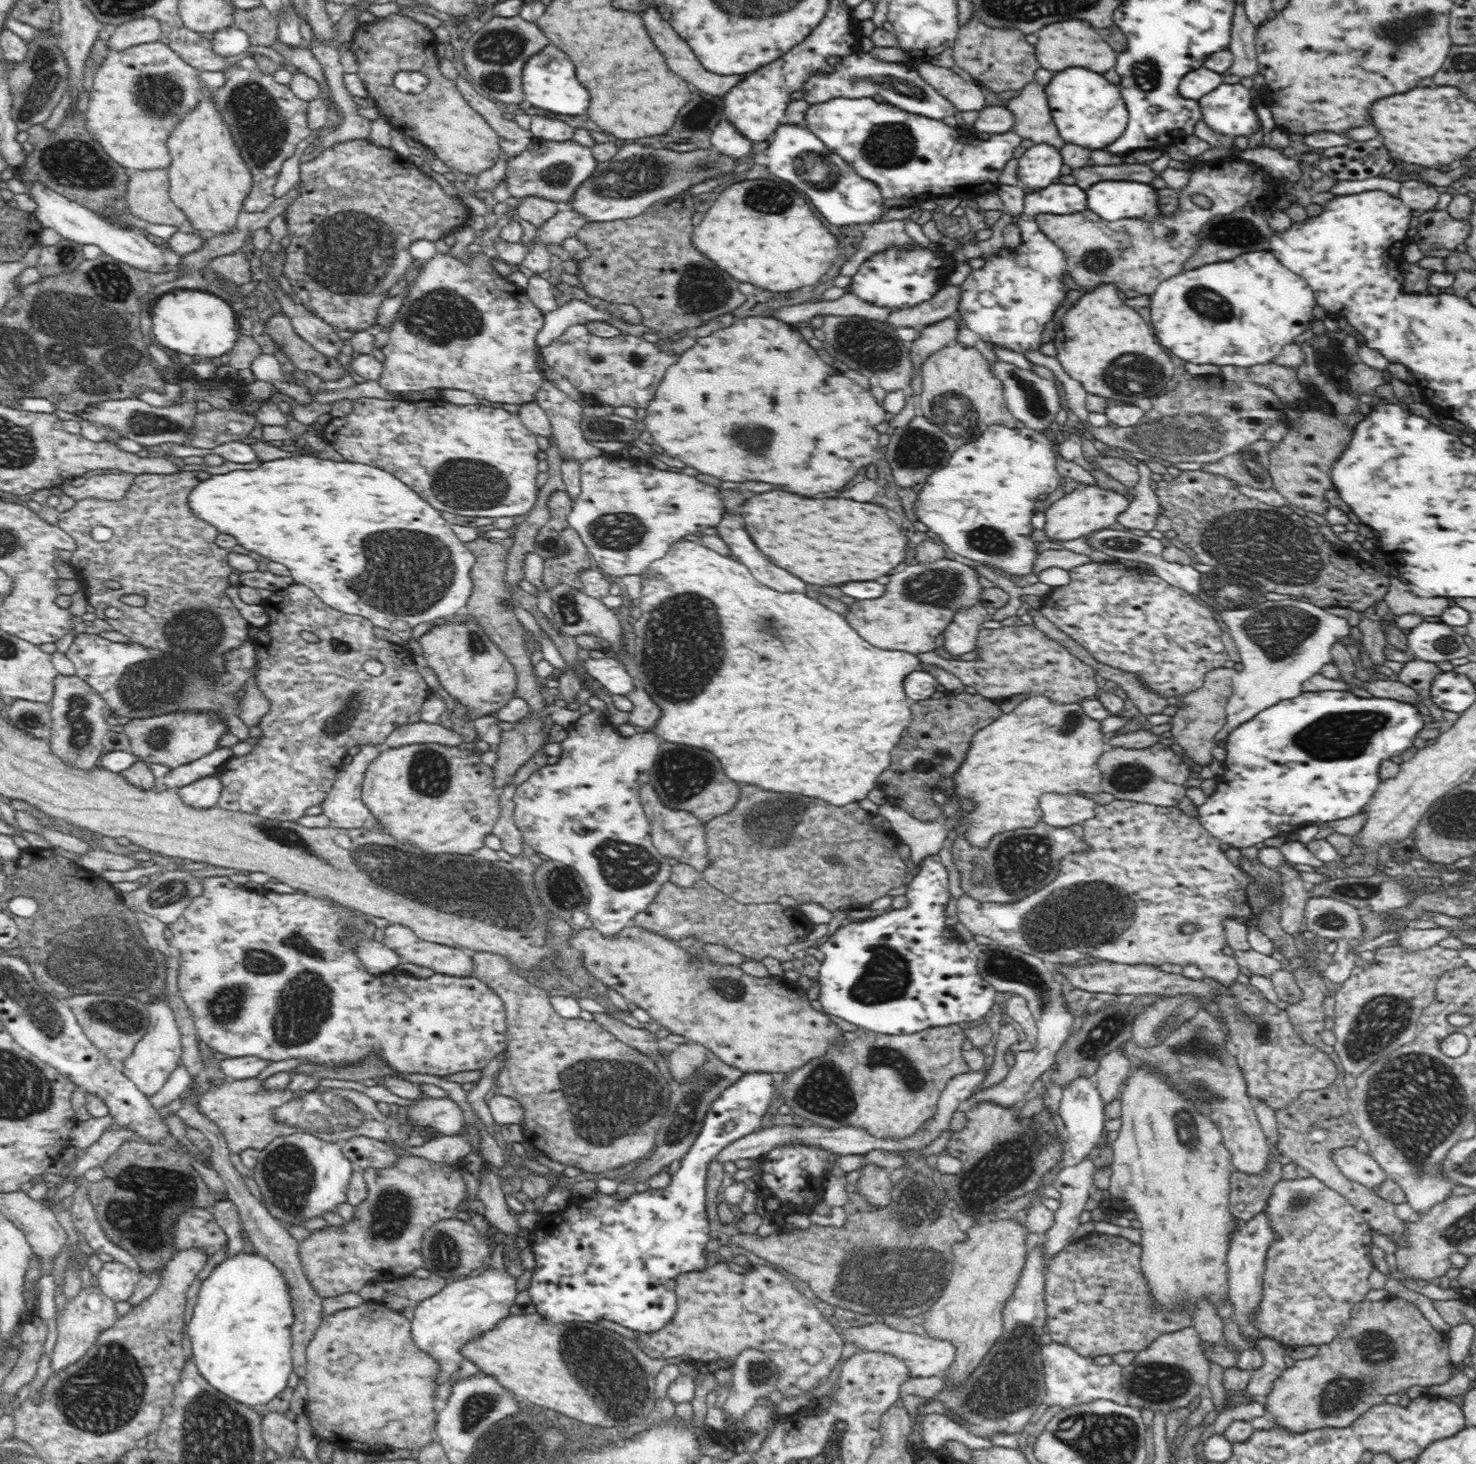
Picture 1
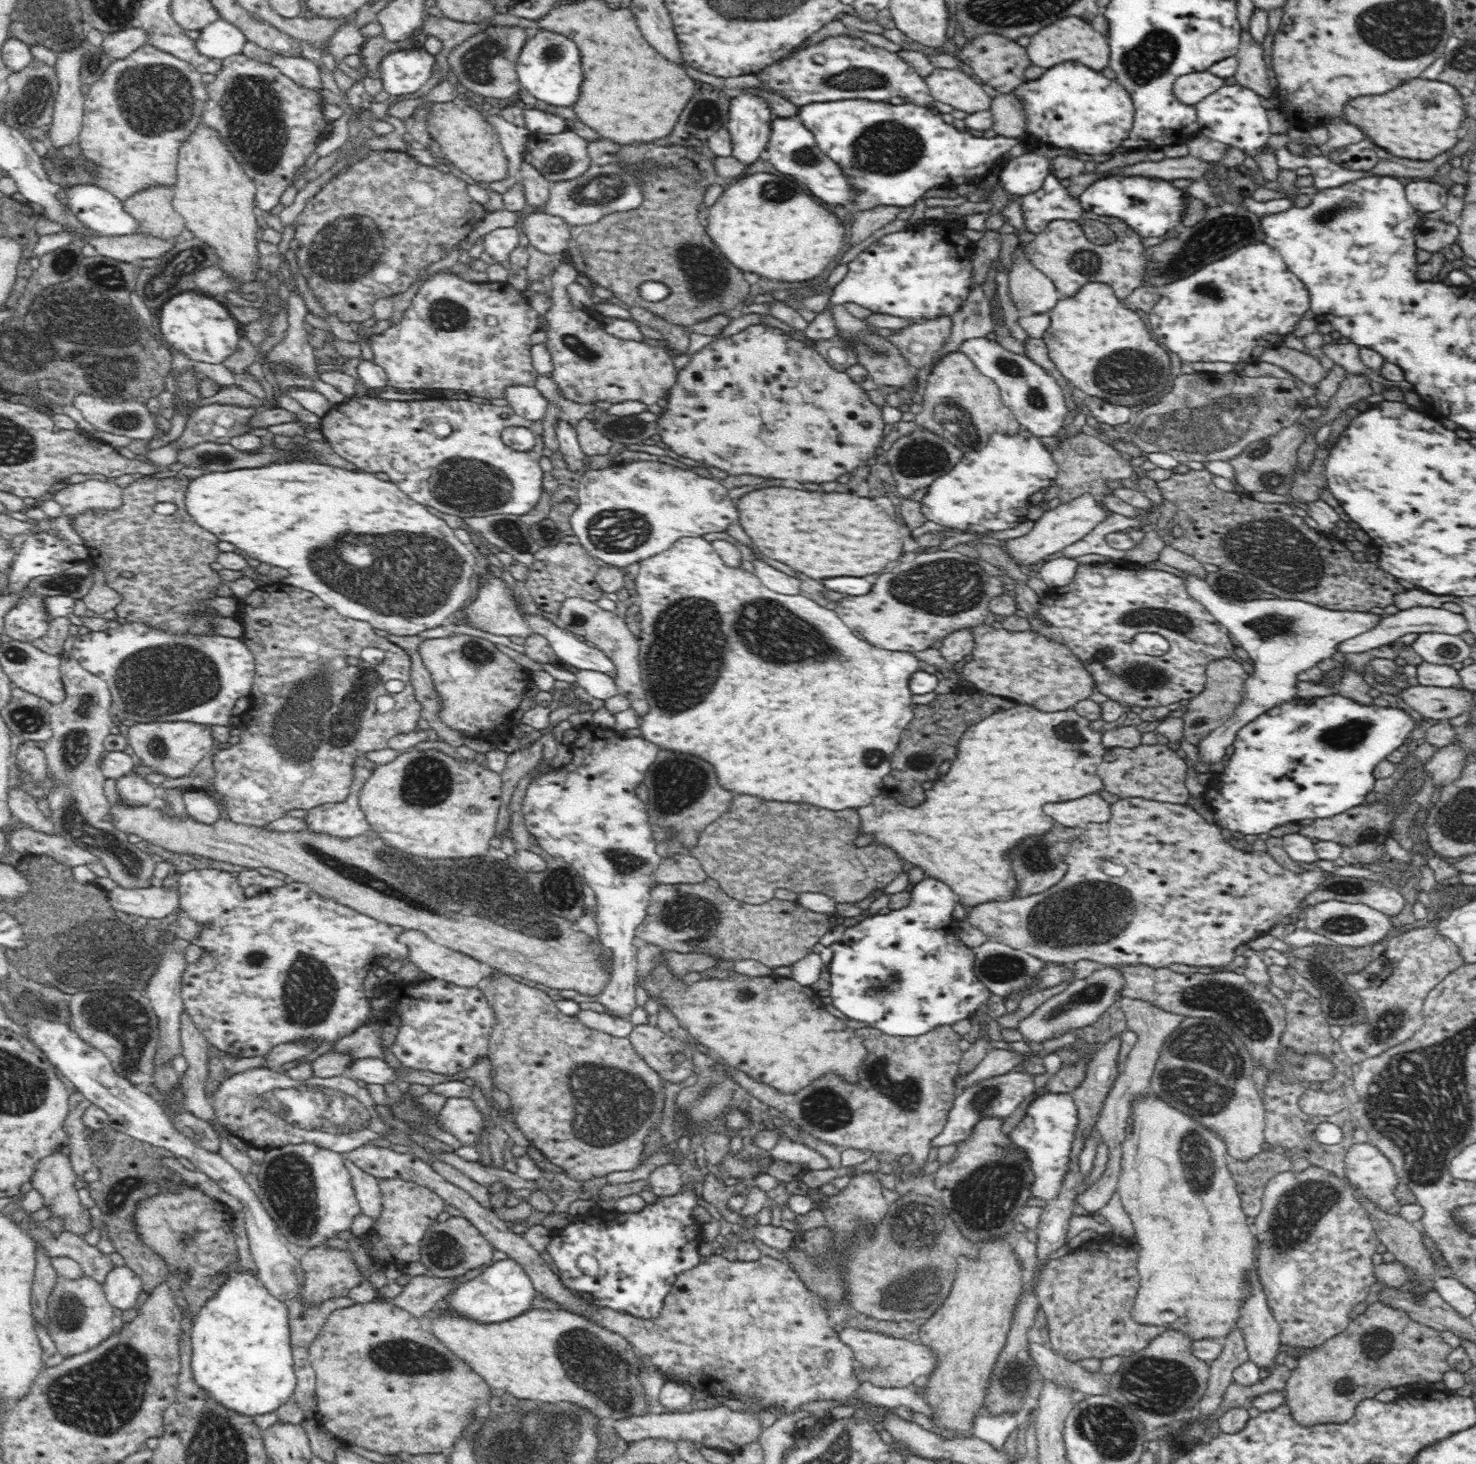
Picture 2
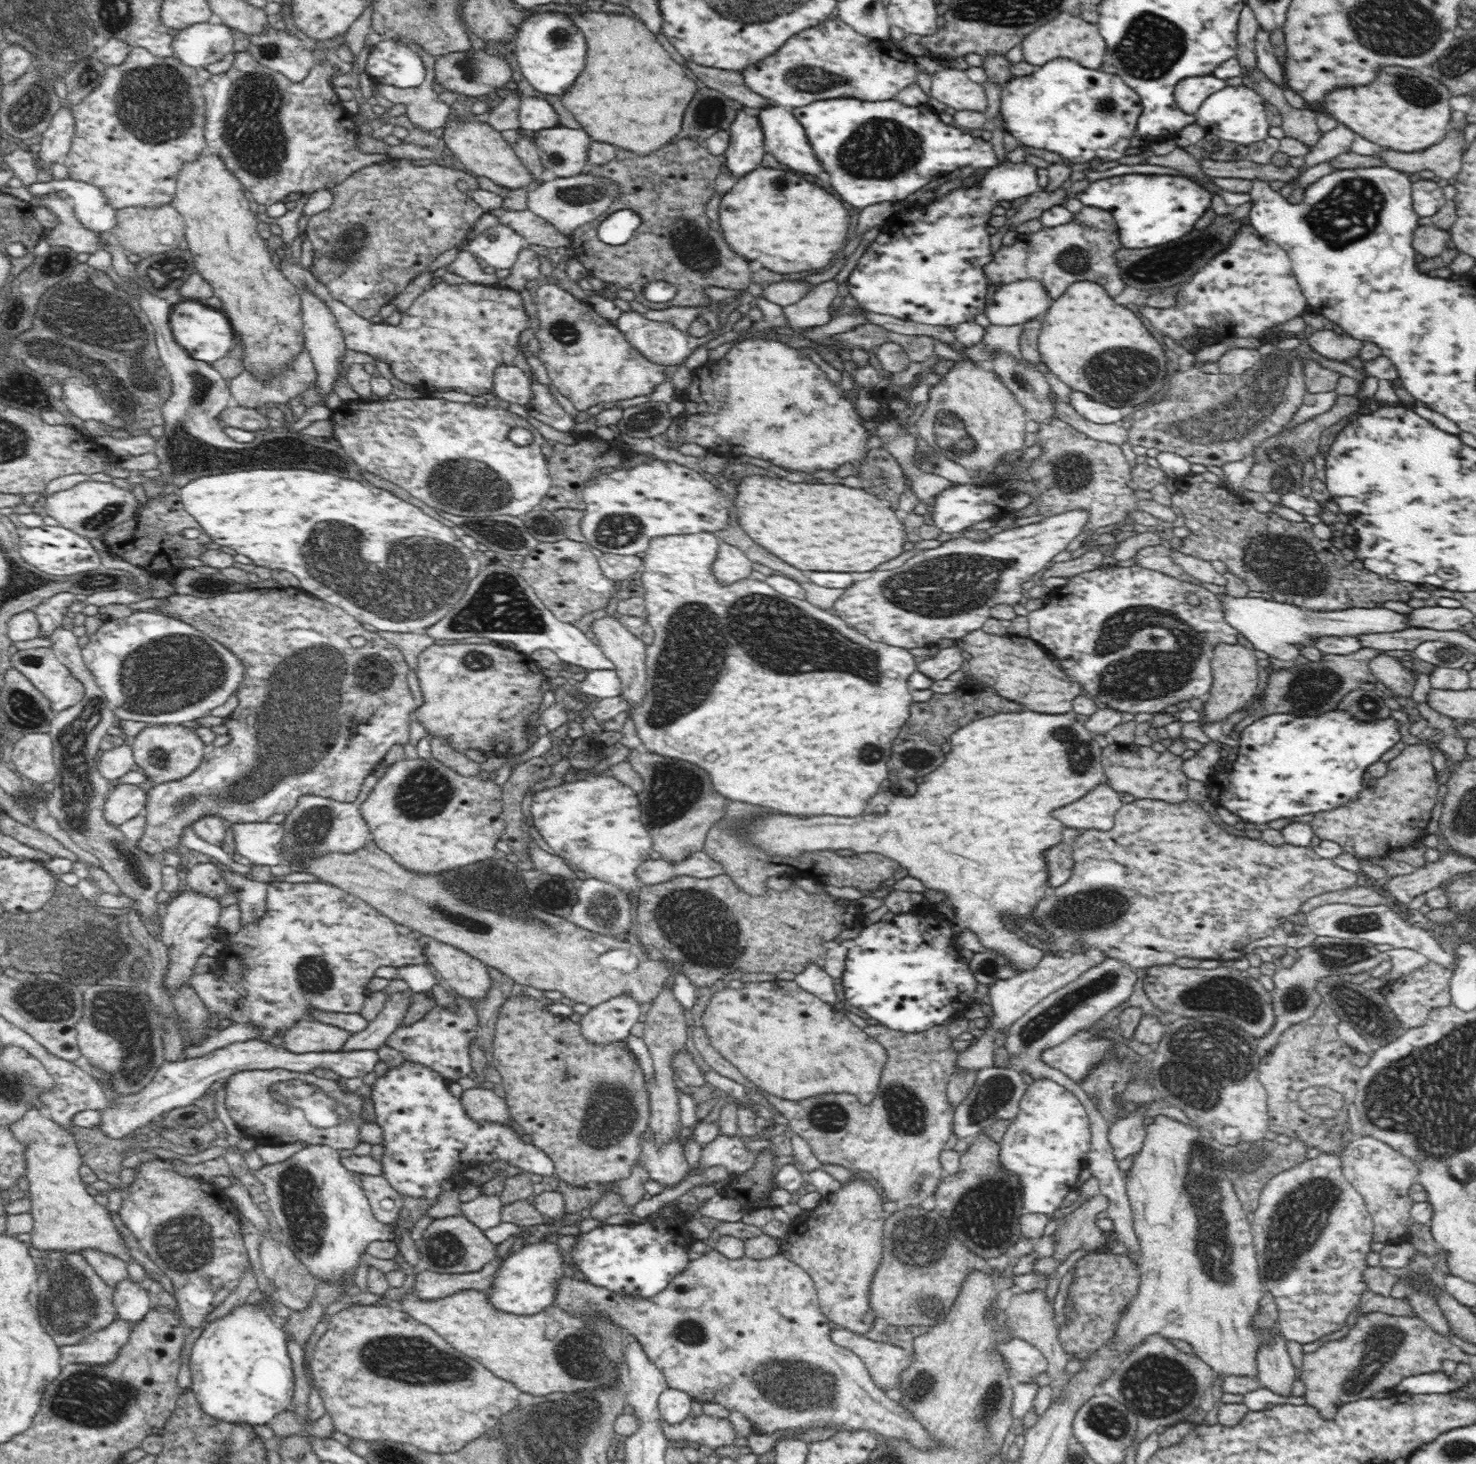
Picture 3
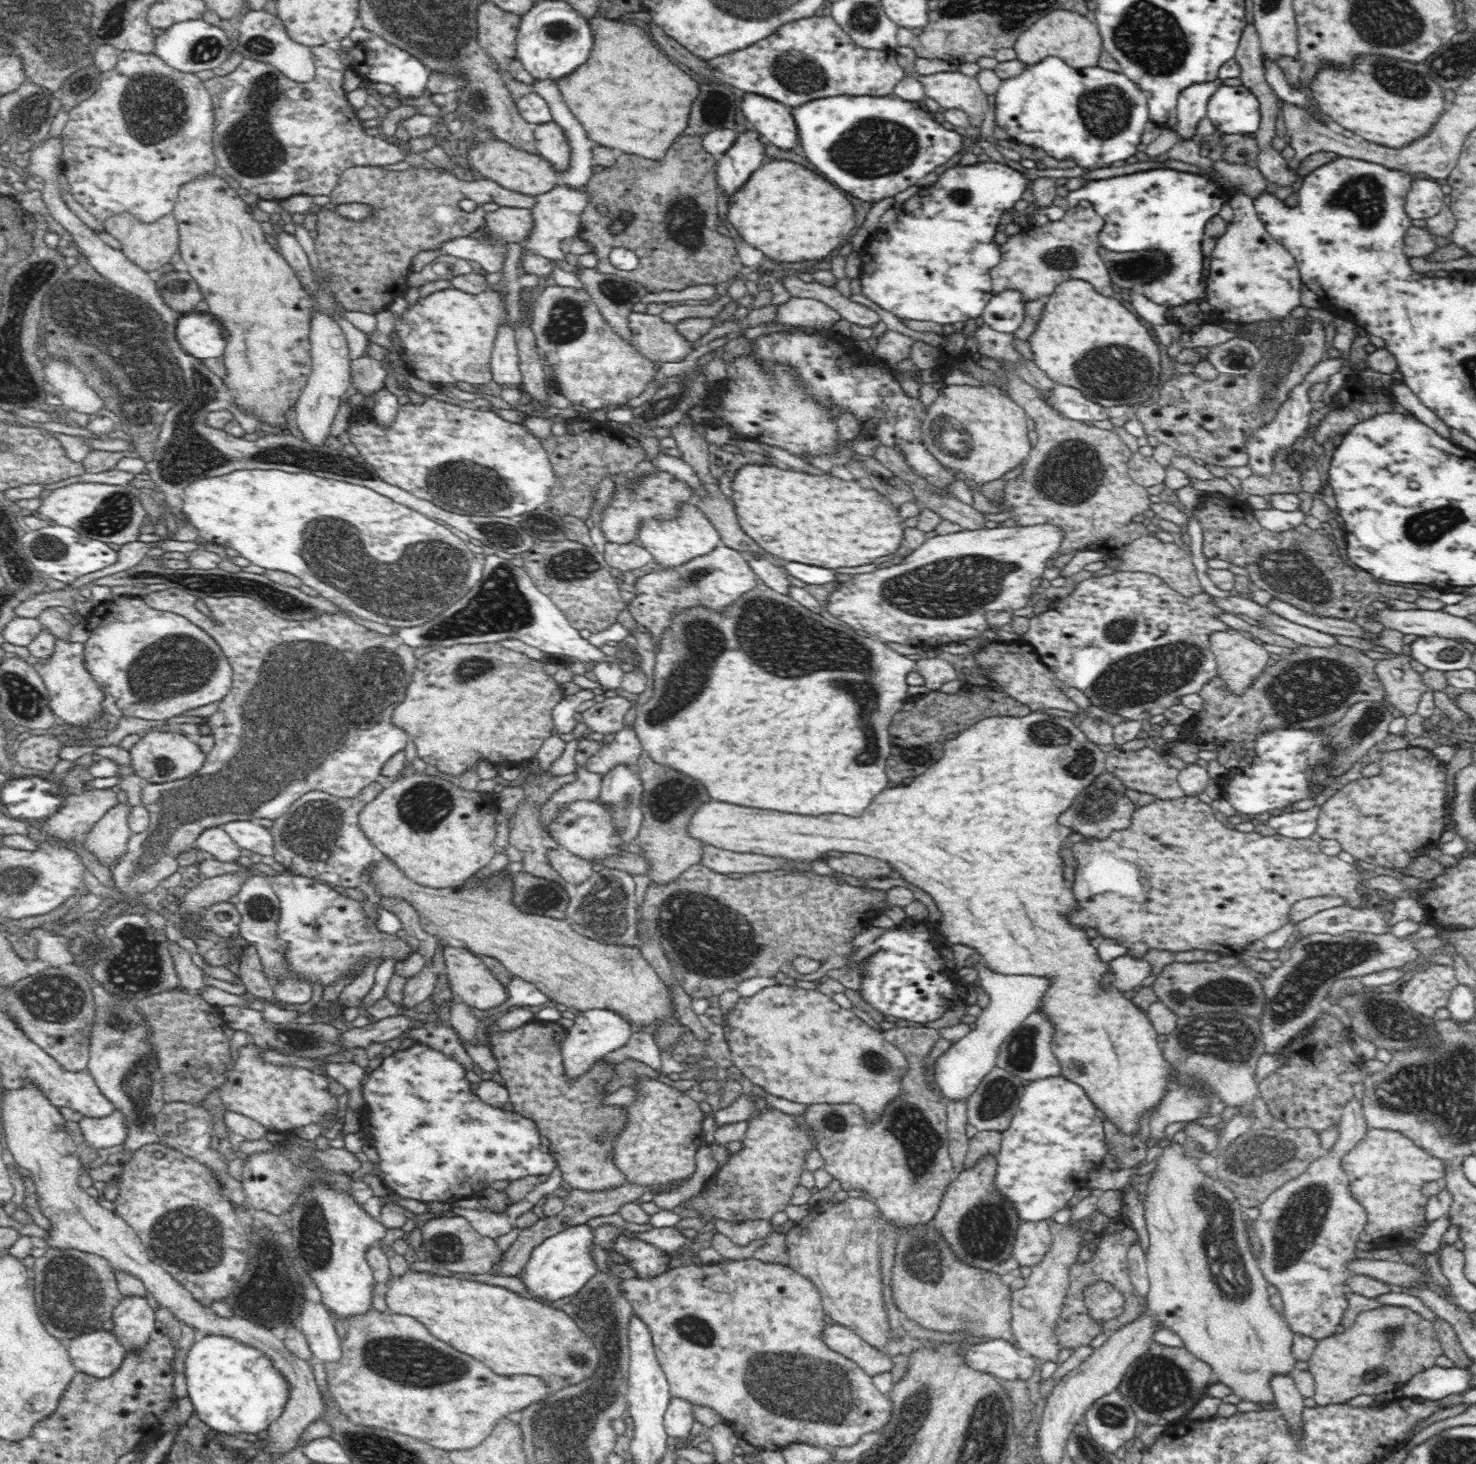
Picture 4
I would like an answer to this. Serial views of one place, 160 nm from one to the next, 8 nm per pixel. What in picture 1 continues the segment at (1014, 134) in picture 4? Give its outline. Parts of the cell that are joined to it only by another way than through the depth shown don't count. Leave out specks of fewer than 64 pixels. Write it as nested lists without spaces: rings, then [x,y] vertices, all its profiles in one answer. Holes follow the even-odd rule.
[[[1082,67],[1055,73],[1054,78],[1044,85],[1050,112],[1066,143],[1090,150],[1100,150],[1126,130],[1129,114],[1123,104],[1118,84],[1108,82],[1103,74]]]

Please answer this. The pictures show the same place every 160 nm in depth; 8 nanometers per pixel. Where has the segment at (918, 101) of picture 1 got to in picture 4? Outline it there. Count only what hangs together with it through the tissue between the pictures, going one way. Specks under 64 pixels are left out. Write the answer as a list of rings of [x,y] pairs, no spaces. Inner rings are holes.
[[[811,16],[787,22],[769,37],[745,49],[706,60],[713,78],[782,102],[800,106],[828,96],[886,96],[905,76],[895,49],[862,48],[829,16]]]

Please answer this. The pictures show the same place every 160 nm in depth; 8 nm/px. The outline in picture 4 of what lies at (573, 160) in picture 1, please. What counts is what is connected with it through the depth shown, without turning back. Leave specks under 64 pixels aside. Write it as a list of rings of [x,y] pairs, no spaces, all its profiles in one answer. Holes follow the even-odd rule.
[[[554,121],[533,127],[536,137],[535,153],[551,163],[559,173],[570,166],[570,145],[563,130]]]

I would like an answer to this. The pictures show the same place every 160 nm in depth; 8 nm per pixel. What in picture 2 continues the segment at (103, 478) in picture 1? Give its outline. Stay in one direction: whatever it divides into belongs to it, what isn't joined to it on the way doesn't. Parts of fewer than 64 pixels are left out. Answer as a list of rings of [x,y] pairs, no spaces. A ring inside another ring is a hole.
[[[89,479],[84,482],[69,484],[66,488],[56,491],[53,499],[62,506],[62,513],[68,518],[78,516],[84,510],[116,510],[118,506],[126,506],[122,502],[123,489],[111,480],[102,481]]]

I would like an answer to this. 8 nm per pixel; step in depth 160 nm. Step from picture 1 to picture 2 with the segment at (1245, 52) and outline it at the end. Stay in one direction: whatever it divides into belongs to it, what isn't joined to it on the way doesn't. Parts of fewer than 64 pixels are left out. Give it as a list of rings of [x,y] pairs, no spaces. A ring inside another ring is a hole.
[[[1241,28],[1240,46],[1236,52],[1238,68],[1235,78],[1240,86],[1244,86],[1257,92],[1264,98],[1275,96],[1273,78],[1268,74],[1264,51],[1261,44],[1258,44],[1248,30]]]

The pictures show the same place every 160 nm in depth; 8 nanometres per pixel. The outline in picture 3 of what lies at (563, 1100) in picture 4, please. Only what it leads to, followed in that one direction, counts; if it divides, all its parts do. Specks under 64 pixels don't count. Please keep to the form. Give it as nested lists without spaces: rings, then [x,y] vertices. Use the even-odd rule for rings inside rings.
[[[522,994],[518,997],[511,995],[502,1002],[502,1008],[498,1010],[498,1020],[495,1023],[495,1034],[493,1038],[489,1062],[502,1077],[502,1084],[506,1092],[505,1103],[508,1105],[511,1118],[518,1123],[524,1133],[532,1140],[532,1145],[542,1150],[554,1164],[555,1177],[562,1182],[567,1182],[575,1187],[584,1187],[588,1182],[596,1182],[596,1185],[614,1180],[628,1178],[641,1155],[642,1146],[640,1136],[648,1130],[651,1108],[649,1105],[649,1091],[644,1082],[644,1073],[638,1065],[636,1056],[628,1048],[626,1042],[606,1042],[606,1044],[590,1044],[581,1033],[579,1023],[570,1021],[568,1017],[554,1016],[542,1001],[536,997]]]

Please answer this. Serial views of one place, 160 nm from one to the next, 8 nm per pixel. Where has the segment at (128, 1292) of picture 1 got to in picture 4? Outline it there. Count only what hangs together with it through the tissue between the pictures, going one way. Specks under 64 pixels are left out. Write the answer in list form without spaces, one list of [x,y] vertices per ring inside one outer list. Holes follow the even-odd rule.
[[[123,1296],[111,1313],[112,1331],[126,1353],[146,1346],[156,1321],[154,1309],[141,1296]]]

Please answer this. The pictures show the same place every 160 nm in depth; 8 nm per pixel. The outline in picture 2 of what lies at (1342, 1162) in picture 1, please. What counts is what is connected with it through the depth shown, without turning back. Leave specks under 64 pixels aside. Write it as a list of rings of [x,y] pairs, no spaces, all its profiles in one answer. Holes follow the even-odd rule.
[[[1369,1141],[1350,1145],[1345,1155],[1345,1170],[1345,1178],[1348,1178],[1348,1181],[1354,1187],[1358,1187],[1360,1193],[1364,1196],[1372,1196],[1372,1198],[1378,1196],[1378,1200],[1370,1200],[1371,1203],[1388,1214],[1400,1215],[1400,1208],[1403,1205],[1395,1196],[1395,1189],[1400,1184],[1398,1180],[1399,1172],[1394,1171],[1394,1166],[1391,1165],[1390,1160],[1380,1150],[1375,1149],[1374,1145]]]

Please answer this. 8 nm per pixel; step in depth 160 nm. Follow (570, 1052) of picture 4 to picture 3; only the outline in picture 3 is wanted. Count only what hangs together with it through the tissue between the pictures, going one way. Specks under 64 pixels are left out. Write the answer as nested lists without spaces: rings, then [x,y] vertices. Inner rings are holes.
[[[629,994],[610,998],[582,1015],[579,1021],[582,1036],[590,1044],[625,1042],[640,1012],[640,1004]]]

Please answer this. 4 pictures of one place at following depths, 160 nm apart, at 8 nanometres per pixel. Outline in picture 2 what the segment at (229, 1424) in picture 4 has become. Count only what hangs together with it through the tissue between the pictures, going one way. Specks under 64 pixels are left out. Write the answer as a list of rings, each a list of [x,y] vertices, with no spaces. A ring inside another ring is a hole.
[[[251,1272],[227,1276],[216,1294],[199,1308],[192,1322],[191,1367],[194,1380],[216,1403],[238,1414],[258,1416],[275,1413],[294,1394],[296,1373],[293,1365],[287,1303],[273,1297]]]

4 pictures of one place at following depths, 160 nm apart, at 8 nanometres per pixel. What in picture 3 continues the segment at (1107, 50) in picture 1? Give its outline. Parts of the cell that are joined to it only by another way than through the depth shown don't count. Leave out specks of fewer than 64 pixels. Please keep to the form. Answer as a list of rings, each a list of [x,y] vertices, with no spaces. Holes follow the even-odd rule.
[[[1068,12],[1058,14],[1054,18],[1054,22],[1048,22],[1044,26],[1040,26],[1038,30],[1034,30],[1032,34],[1028,34],[1021,44],[1022,60],[1038,66],[1045,65],[1046,62],[1050,62],[1054,58],[1070,58],[1070,60],[1082,62],[1083,67],[1100,68],[1100,64],[1104,62],[1104,52],[1106,52],[1106,44],[1102,40],[1102,36],[1098,34],[1096,24],[1090,24],[1076,16],[1070,16]],[[1072,44],[1076,44],[1076,46],[1072,48]]]

